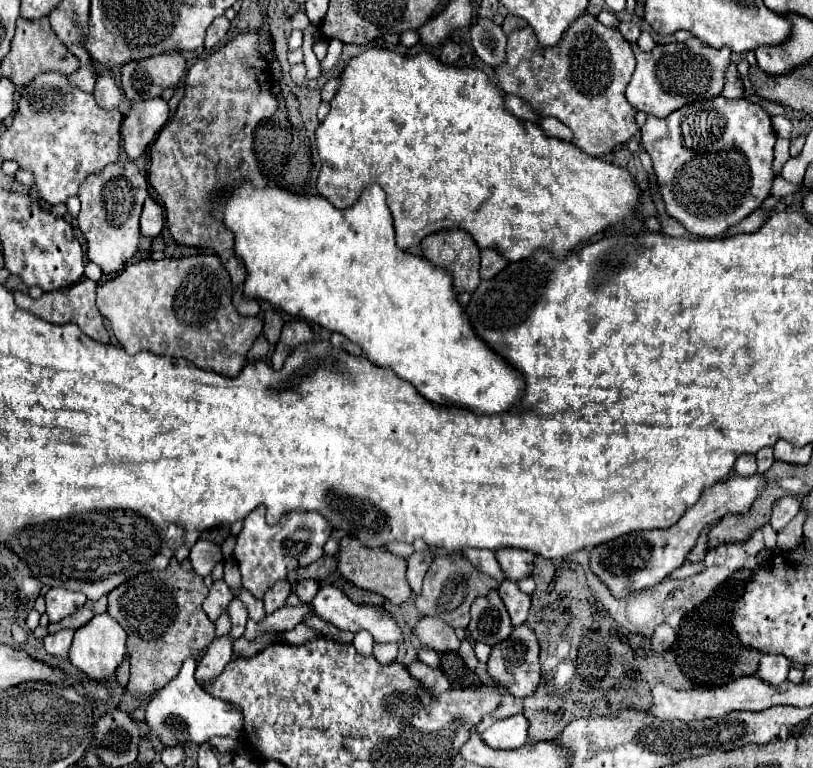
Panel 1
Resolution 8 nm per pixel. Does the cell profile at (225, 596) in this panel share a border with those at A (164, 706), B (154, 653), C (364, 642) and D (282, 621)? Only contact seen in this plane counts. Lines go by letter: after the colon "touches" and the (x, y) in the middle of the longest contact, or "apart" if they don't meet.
A: apart
B: touches (203, 608)
C: apart
D: apart

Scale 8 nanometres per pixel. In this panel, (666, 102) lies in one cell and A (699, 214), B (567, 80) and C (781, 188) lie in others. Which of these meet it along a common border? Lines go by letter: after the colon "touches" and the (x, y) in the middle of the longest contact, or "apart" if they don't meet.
A: touches (683, 105)
B: touches (630, 79)
C: apart

